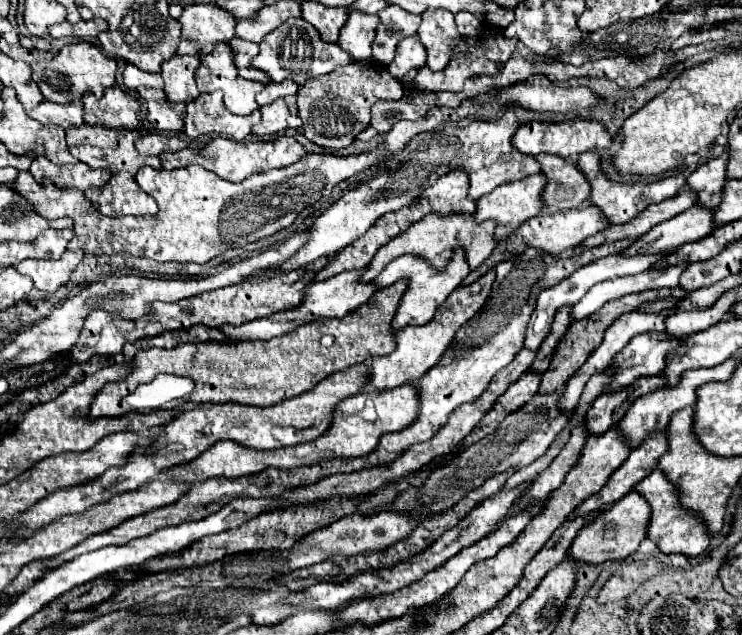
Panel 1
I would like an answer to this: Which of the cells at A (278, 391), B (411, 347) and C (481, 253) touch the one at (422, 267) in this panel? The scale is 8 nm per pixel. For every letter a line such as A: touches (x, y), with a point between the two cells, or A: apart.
A: touches (398, 300)
B: touches (434, 314)
C: touches (428, 261)

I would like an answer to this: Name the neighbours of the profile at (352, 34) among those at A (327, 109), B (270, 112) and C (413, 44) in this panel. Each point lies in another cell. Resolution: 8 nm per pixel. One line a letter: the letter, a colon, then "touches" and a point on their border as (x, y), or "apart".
A: touches (363, 59)
B: apart
C: apart

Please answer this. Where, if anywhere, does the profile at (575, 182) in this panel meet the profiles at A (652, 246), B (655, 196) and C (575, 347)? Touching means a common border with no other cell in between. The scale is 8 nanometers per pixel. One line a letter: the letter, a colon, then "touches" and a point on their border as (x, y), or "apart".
A: apart
B: touches (585, 176)
C: apart

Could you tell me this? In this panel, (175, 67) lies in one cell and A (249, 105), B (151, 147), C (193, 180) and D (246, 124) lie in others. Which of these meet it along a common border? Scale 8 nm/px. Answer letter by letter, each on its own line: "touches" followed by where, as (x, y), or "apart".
A: touches (195, 79)
B: apart
C: apart
D: touches (192, 100)

